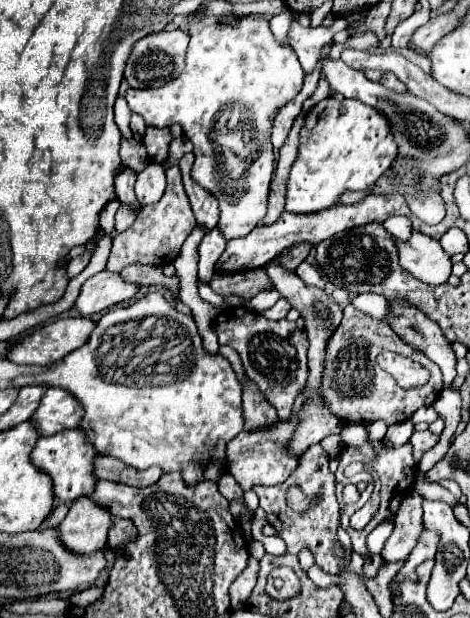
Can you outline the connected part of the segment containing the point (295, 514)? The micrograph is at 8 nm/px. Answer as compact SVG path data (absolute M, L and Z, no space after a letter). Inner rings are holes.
M309 446L305 456L299 458L295 472L279 486L253 488L261 500L261 508L267 512L269 524L273 524L279 536L287 544L289 554L299 554L303 548L311 548L311 554L319 568L327 574L337 574L339 560L333 554L337 544L339 502L335 498L335 476L329 472L329 458L321 446Z

